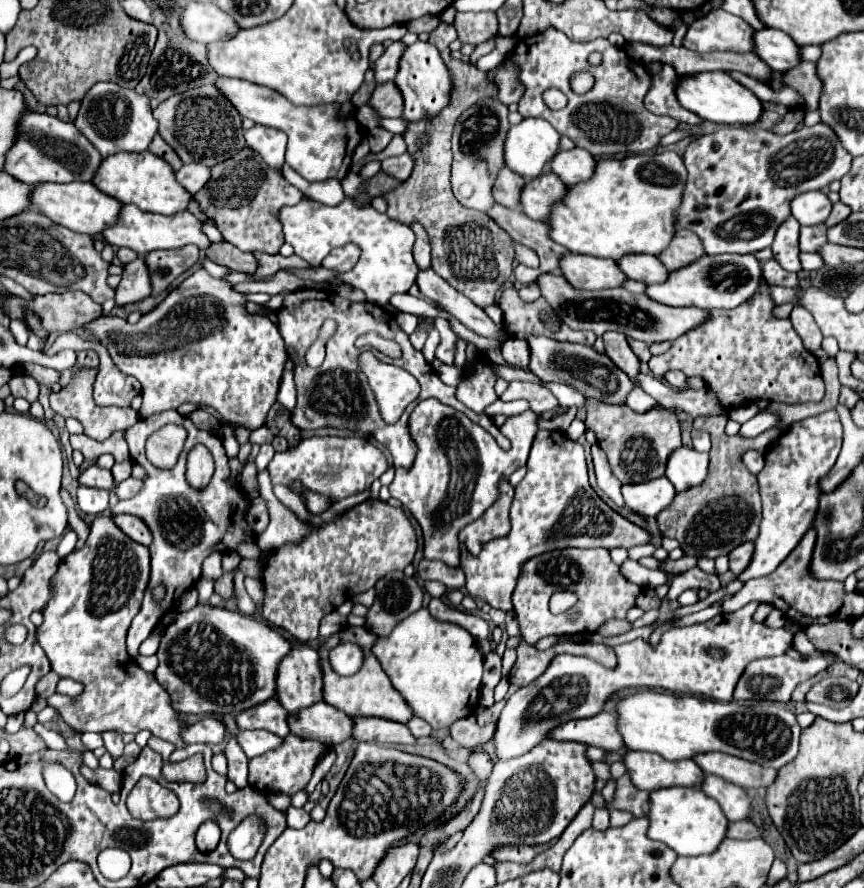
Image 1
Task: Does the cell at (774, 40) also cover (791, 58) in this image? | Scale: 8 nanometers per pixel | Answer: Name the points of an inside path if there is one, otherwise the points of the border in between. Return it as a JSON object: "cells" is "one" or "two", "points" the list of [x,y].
{"cells":"one","points":[[785,45]]}

